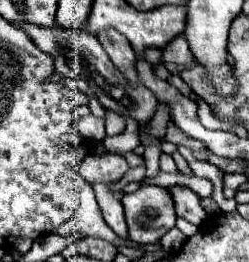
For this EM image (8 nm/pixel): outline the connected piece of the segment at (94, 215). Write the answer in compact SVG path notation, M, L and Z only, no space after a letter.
M85 183L79 191L79 209L75 211L75 215L63 223L57 231L53 231L57 235L73 235L73 233L81 233L81 235L89 235L89 237L99 237L99 239L107 239L115 245L137 245L133 241L121 241L111 229L109 225L103 221L99 205L95 201L95 193L93 187L89 183Z

